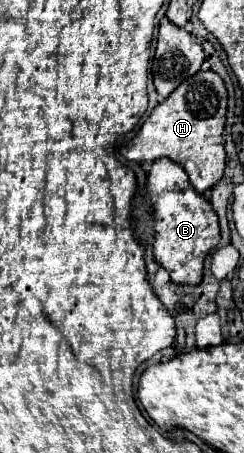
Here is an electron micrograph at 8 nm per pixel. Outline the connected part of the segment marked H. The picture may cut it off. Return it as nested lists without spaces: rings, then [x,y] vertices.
[[[200,70],[152,110],[136,136],[128,142],[126,158],[134,162],[154,162],[166,156],[186,170],[196,192],[202,194],[210,190],[222,178],[226,166],[226,150],[222,144],[226,106],[228,94],[222,78],[212,70]]]

